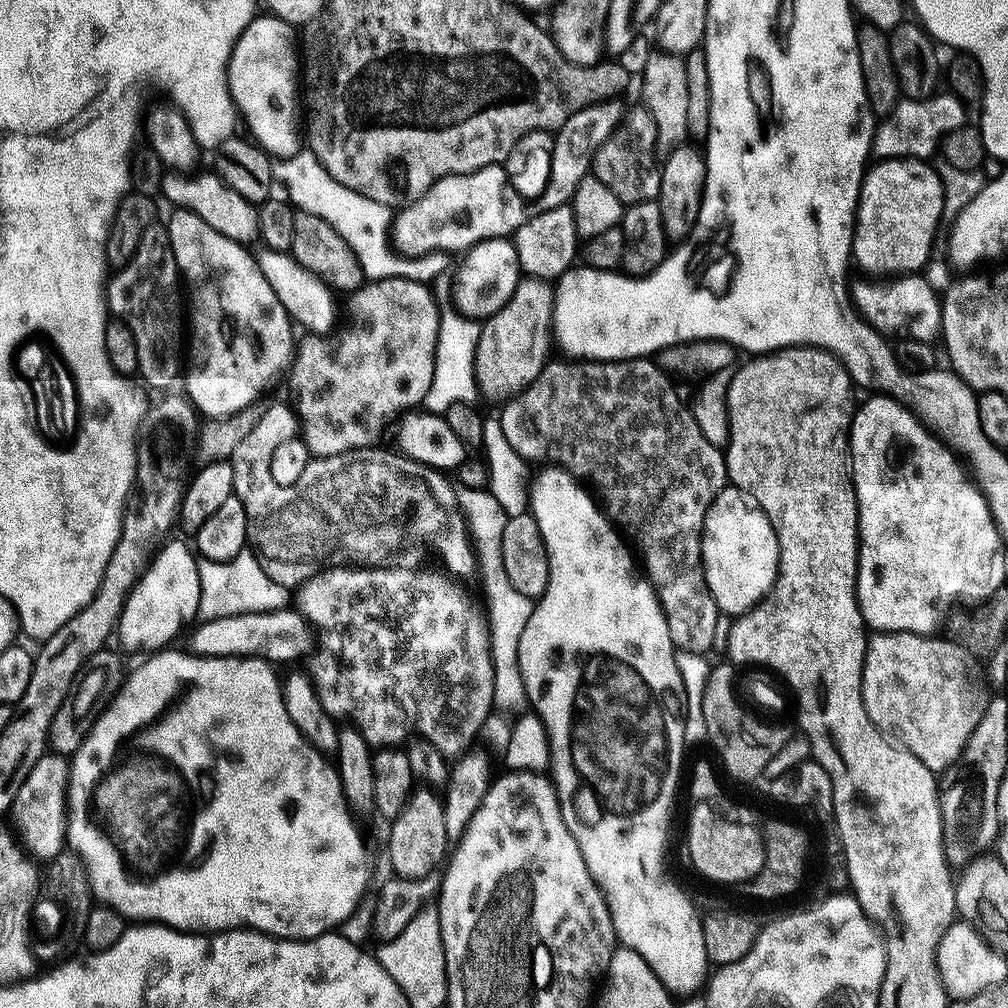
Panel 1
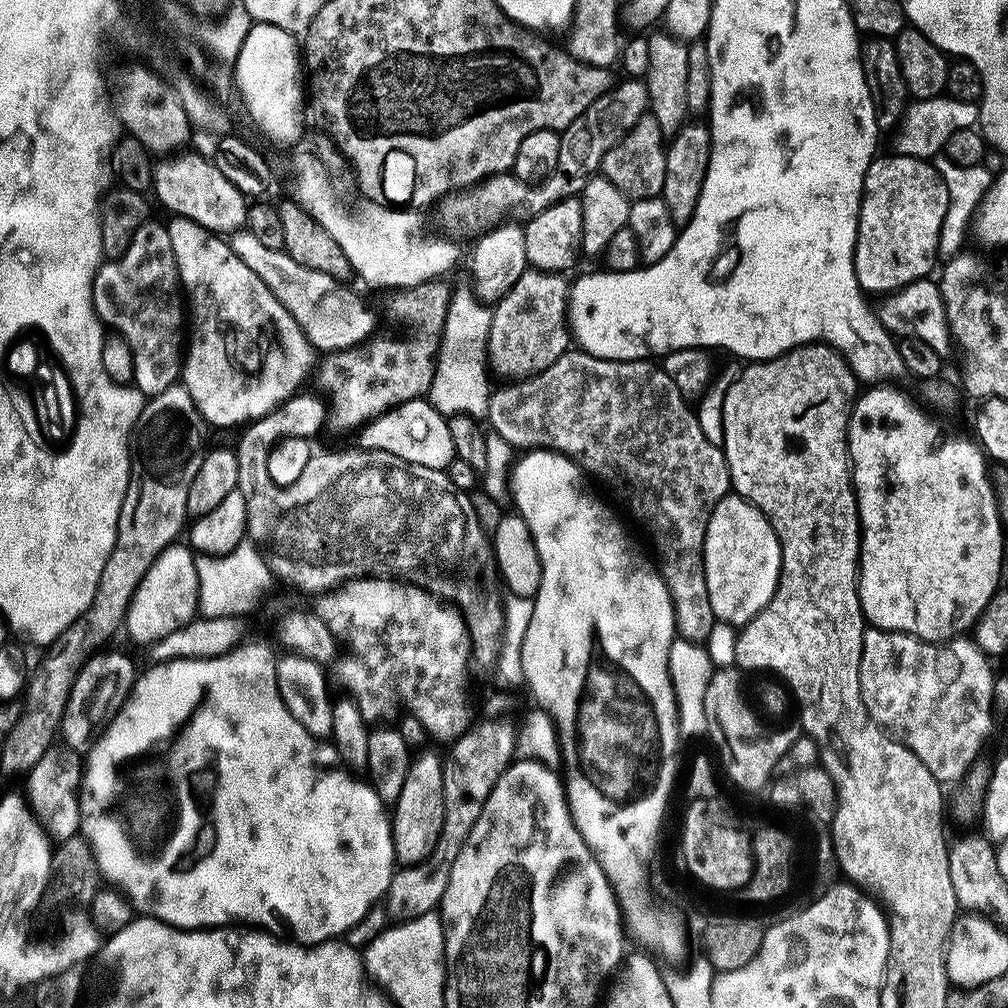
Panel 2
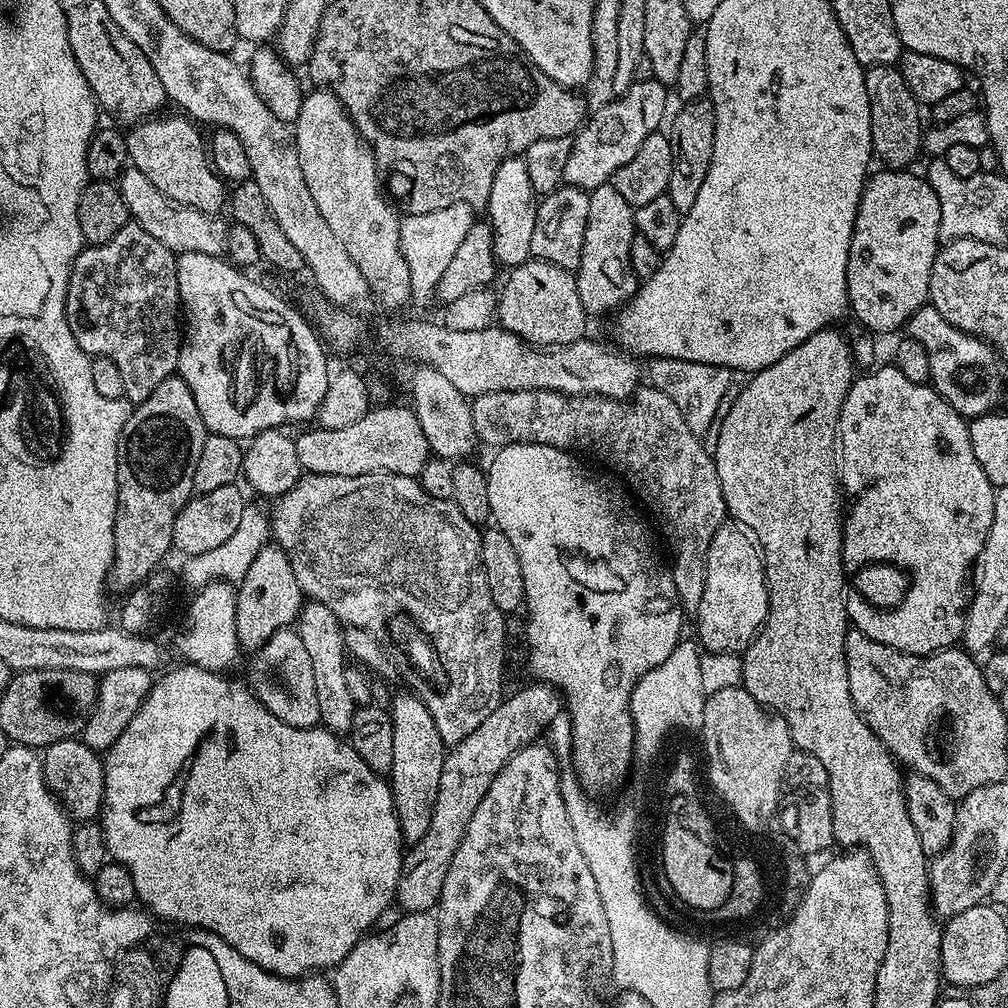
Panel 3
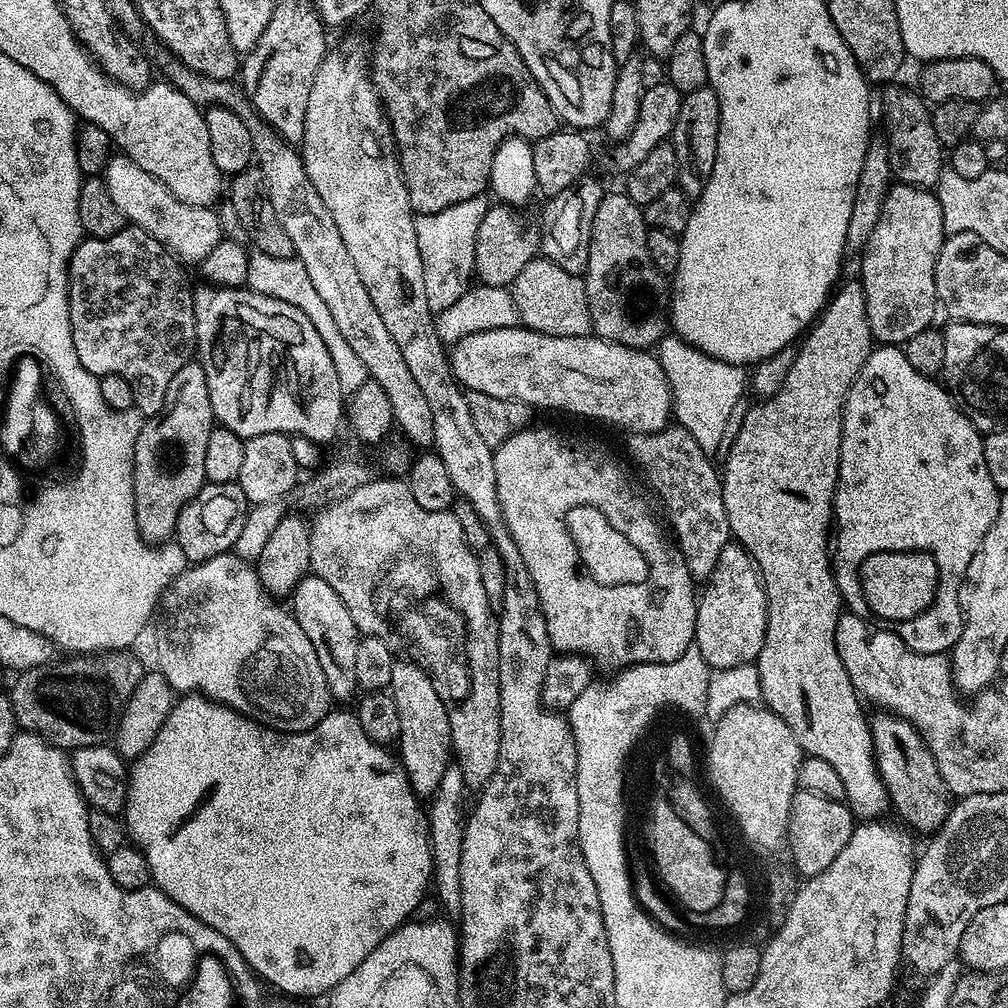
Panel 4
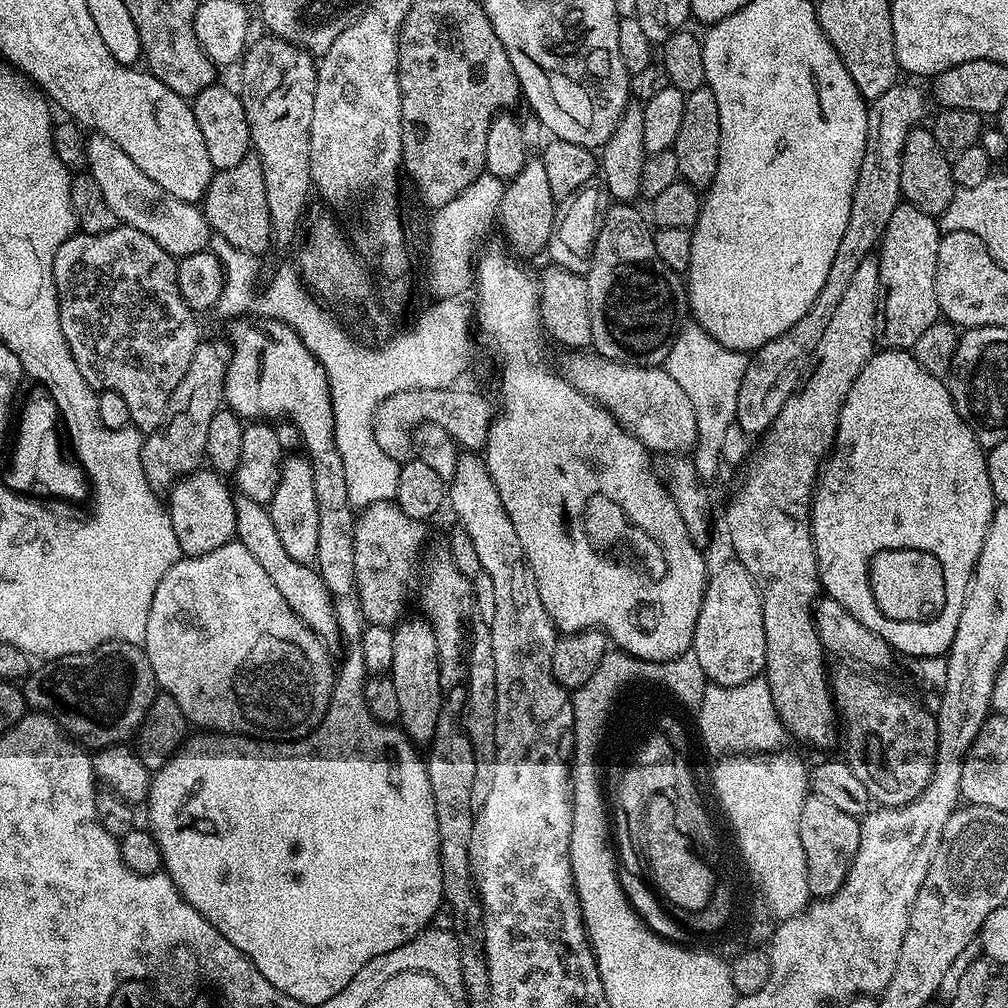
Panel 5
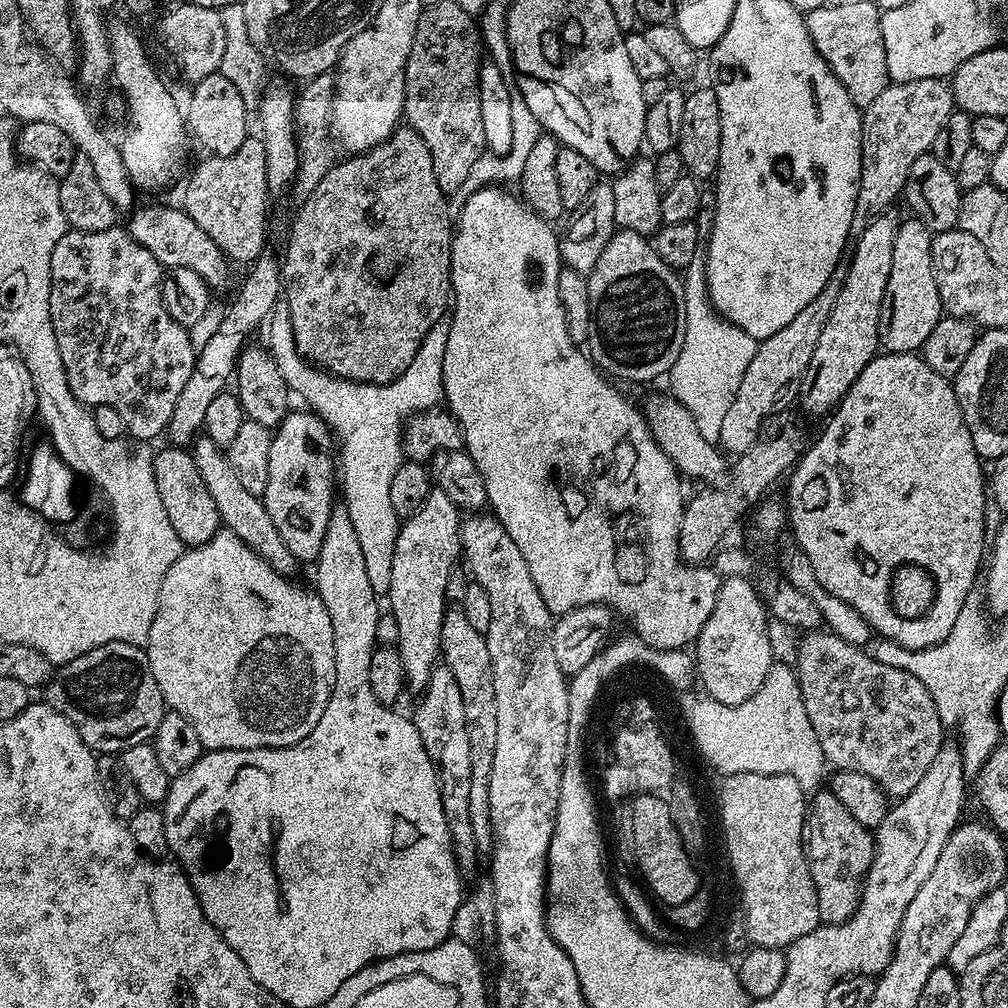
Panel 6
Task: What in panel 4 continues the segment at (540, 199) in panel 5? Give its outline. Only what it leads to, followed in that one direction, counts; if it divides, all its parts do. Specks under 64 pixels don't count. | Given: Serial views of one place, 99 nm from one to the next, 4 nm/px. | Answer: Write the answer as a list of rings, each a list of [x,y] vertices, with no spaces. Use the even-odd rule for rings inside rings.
[[[493,203],[486,210],[482,223],[478,226],[478,238],[474,242],[476,263],[474,276],[481,285],[508,288],[518,278],[522,266],[537,259],[540,252],[540,233],[519,216],[515,207]]]

